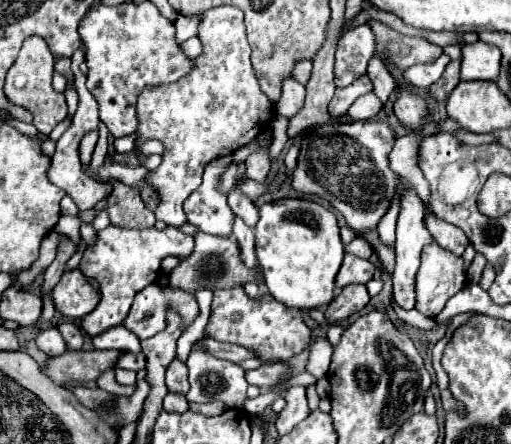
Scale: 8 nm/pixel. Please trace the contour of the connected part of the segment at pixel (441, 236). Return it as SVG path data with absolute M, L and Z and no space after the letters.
M427 212L425 214L425 226L433 234L435 242L441 248L447 248L447 250L451 250L457 256L461 256L465 252L469 240L467 240L465 232L461 232L461 228L457 228L455 224L449 224L449 222L433 216L431 212Z

